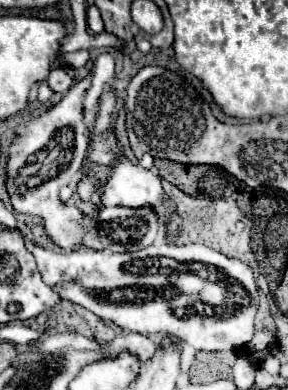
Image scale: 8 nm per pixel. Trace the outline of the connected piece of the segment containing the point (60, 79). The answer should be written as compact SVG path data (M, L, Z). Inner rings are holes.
M53 69L49 73L49 79L47 79L49 87L55 91L55 93L65 93L71 85L73 85L73 79L71 75L65 71L65 69Z

